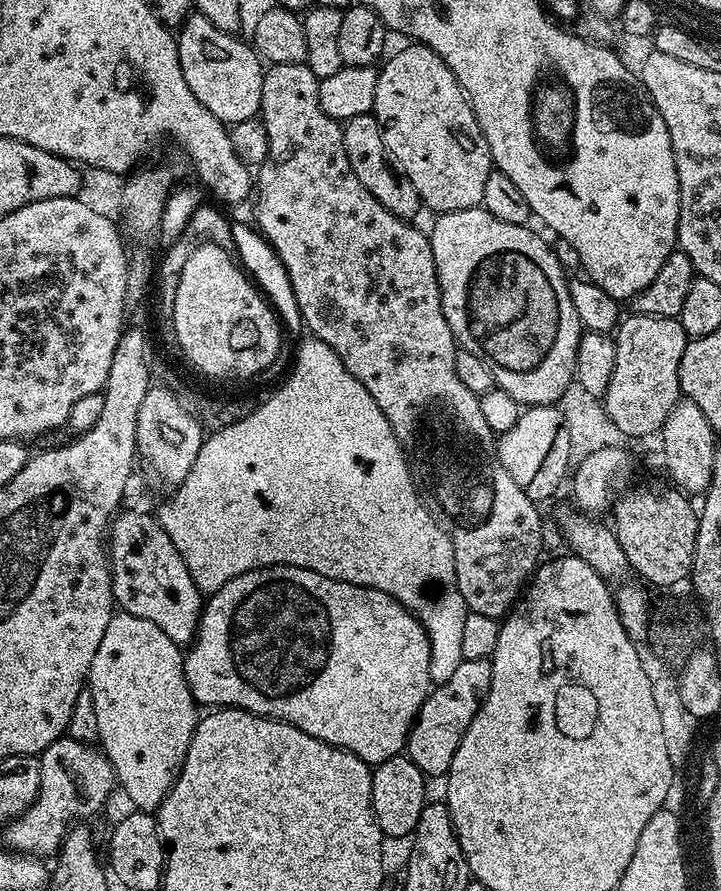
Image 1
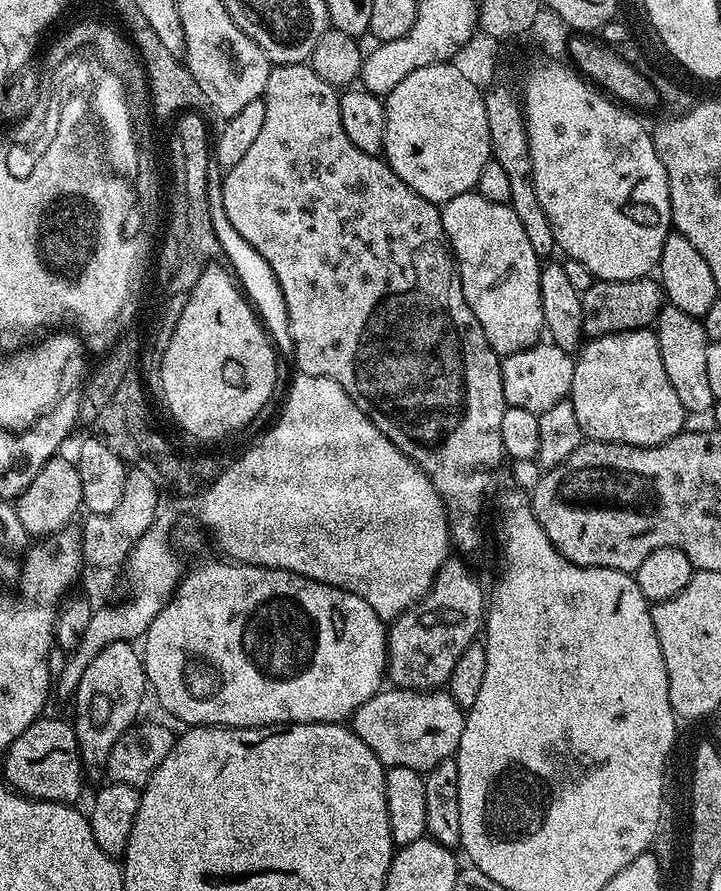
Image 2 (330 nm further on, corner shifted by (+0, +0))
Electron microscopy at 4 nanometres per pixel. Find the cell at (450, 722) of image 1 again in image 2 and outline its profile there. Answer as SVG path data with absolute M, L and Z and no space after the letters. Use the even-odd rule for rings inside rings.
M388 686L358 706L358 710L350 717L350 727L358 734L358 738L362 738L362 742L366 742L366 746L370 746L370 750L374 750L381 764L388 768L409 768L426 774L438 766L438 762L455 757L458 742L462 742L465 715L465 709L460 708L454 698L450 698L447 690L411 692L408 688Z

